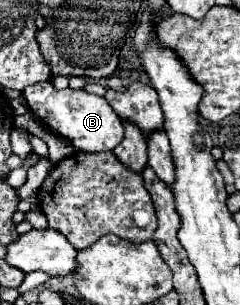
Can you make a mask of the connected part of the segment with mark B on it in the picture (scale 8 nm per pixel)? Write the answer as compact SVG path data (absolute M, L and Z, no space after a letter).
M52 82L32 84L22 92L22 96L26 98L30 110L36 114L40 124L54 130L58 136L70 140L76 152L96 154L96 152L114 150L124 138L122 120L114 114L114 110L102 96L94 96L88 94L86 90L72 90L72 88L58 90L52 86Z

